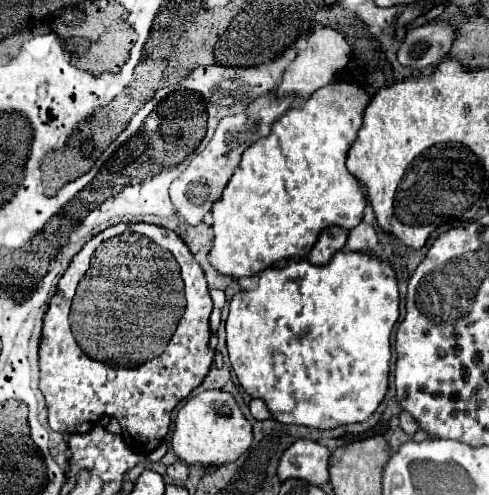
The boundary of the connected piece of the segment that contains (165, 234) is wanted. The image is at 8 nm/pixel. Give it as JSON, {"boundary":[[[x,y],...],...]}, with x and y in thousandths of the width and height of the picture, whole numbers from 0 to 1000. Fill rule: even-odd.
{"boundary":[[[235,453],[186,481],[149,521],[149,533],[133,549],[129,566],[121,566],[117,590],[88,638],[80,691],[80,788],[92,800],[100,861],[125,877],[174,877],[202,853],[207,840],[235,840],[252,865],[252,889],[272,913],[313,913],[346,873],[350,828],[415,772],[431,743],[440,719],[427,703],[431,626],[436,610],[415,541],[399,529],[382,493],[354,465],[313,453]],[[260,465],[268,465],[268,473],[301,473],[309,489],[325,489],[333,505],[350,505],[350,513],[358,513],[366,554],[374,554],[382,626],[374,626],[374,651],[366,651],[366,667],[358,667],[358,683],[350,683],[350,699],[342,699],[342,715],[333,715],[333,723],[309,723],[317,731],[292,731],[284,747],[219,747],[219,731],[194,731],[178,707],[162,707],[162,699],[153,699],[145,655],[137,655],[137,618],[145,618],[145,594],[153,594],[153,578],[162,578],[162,562],[170,562],[170,545],[178,545],[178,529],[186,529],[194,497],[202,497],[211,481],[227,481],[227,473],[260,473]]]}

